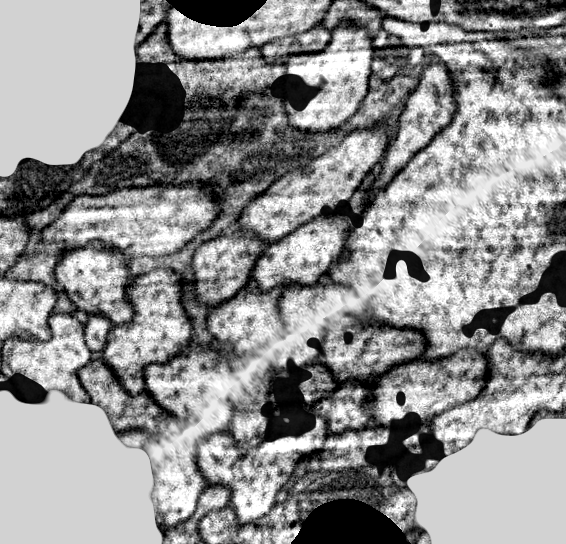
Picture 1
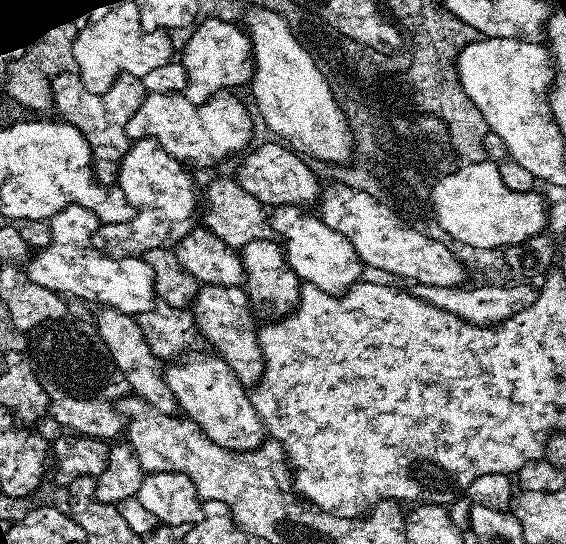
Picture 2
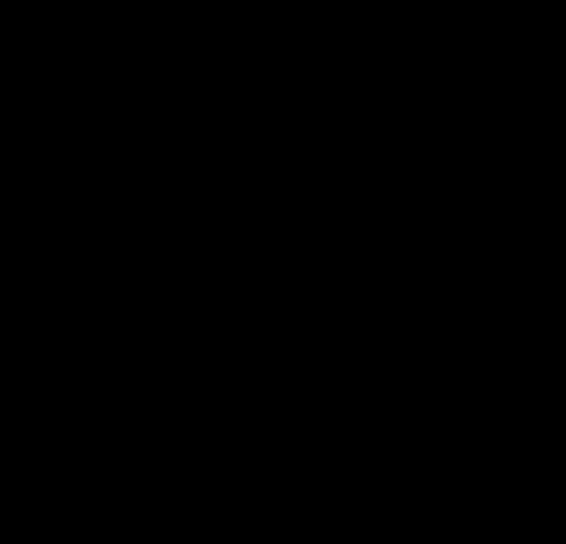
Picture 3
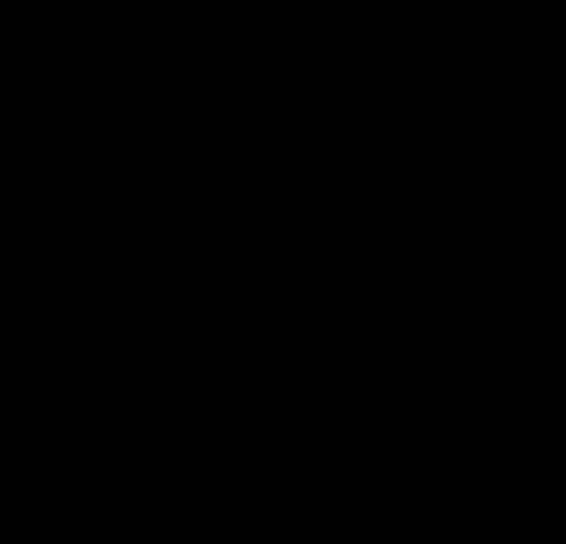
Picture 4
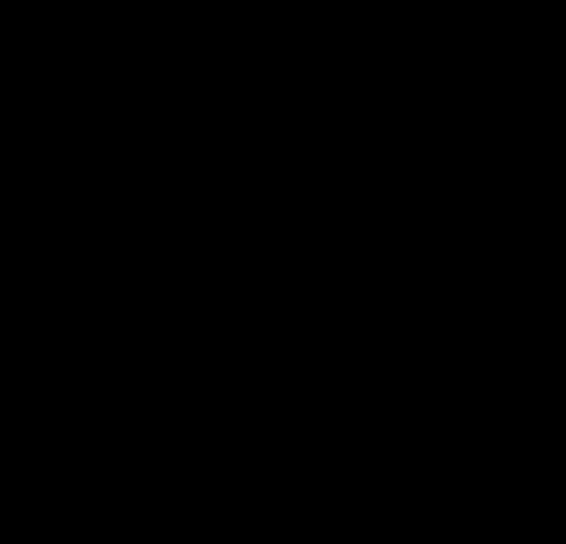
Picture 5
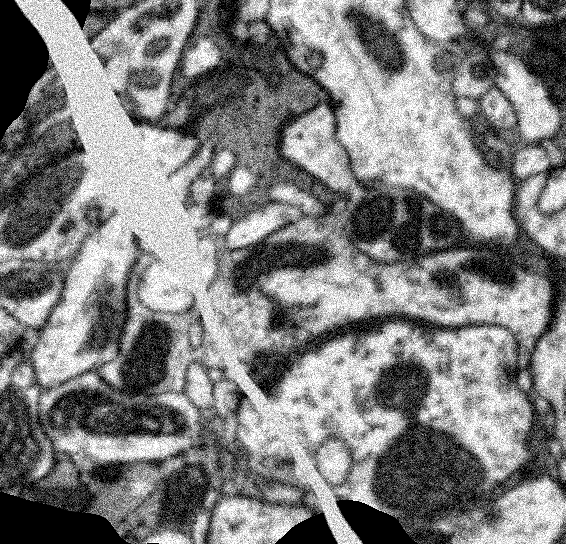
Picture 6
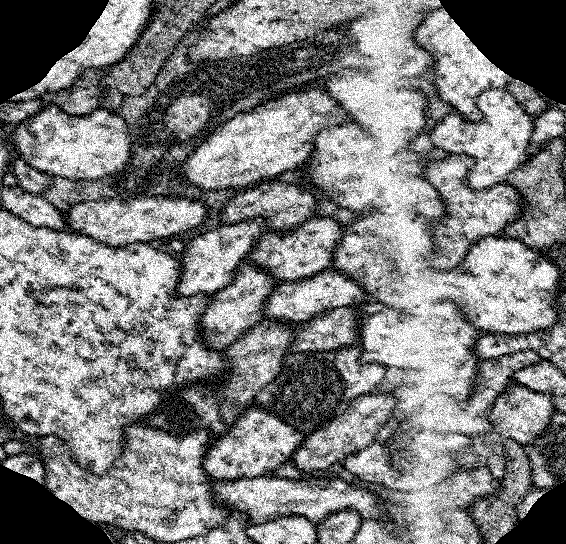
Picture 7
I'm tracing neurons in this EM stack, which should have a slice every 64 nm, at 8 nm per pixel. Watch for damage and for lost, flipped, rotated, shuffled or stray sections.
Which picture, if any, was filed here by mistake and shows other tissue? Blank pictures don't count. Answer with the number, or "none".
6

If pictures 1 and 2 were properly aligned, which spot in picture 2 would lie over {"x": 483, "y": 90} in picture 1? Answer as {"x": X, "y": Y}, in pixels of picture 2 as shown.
{"x": 523, "y": 353}

